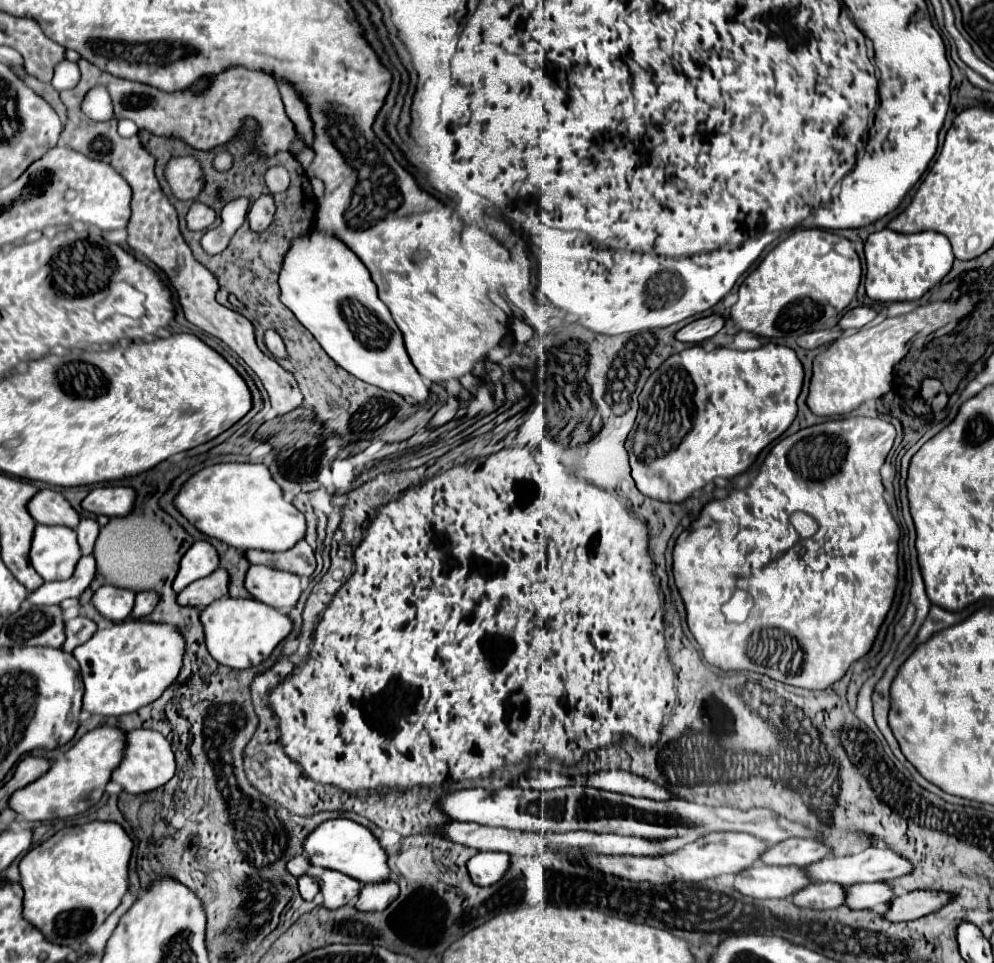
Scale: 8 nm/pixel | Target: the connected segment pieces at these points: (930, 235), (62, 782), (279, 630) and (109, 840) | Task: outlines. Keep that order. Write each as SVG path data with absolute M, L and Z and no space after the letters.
M890 228L874 232L866 240L866 294L878 302L904 302L922 298L952 268L954 252L944 234L934 230L900 234Z
M98 726L86 732L50 770L32 782L28 788L18 790L8 802L12 810L20 814L20 820L54 820L76 816L90 806L98 804L106 792L106 784L114 768L120 766L126 750L126 732L114 726Z
M220 598L212 602L202 612L202 624L206 630L206 648L210 656L232 668L246 670L250 666L258 666L270 658L272 650L292 632L292 620L288 614L278 612L258 600L252 598Z
M96 820L58 830L20 860L24 918L52 944L82 944L118 908L126 894L132 846L130 836L116 822Z

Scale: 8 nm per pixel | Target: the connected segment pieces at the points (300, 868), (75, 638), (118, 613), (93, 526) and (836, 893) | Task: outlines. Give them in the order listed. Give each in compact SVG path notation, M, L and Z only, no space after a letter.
M298 856L298 858L292 858L288 864L286 864L286 870L292 874L292 876L302 876L302 874L306 874L306 872L314 872L312 870L312 866L306 866L306 858L302 858L302 856Z
M78 616L74 620L66 620L66 642L64 642L62 650L72 652L76 646L80 646L86 640L90 640L96 630L98 630L98 626L90 618Z
M102 586L96 590L92 604L108 620L122 622L122 620L130 618L132 608L134 608L134 598L136 598L134 590L116 588L116 586Z
M82 518L80 520L76 534L78 534L78 544L82 548L82 554L92 554L98 530L100 530L100 524L96 522L96 518Z
M816 882L814 886L806 886L806 890L800 890L792 896L798 906L822 910L822 908L838 908L844 906L846 888L842 884L834 882Z

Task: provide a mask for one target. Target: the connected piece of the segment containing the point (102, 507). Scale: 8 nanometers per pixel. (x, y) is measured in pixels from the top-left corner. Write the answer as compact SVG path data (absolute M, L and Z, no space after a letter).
M106 486L94 488L82 502L82 506L92 514L106 516L126 516L132 512L136 500L136 490L128 486Z

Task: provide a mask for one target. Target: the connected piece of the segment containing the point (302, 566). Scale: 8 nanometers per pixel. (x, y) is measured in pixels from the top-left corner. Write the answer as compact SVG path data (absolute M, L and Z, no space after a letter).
M306 540L298 542L292 550L286 552L262 552L262 550L248 550L246 558L250 564L264 564L264 566L274 566L278 570L286 570L298 576L312 576L316 570L316 558L314 550L308 546Z

